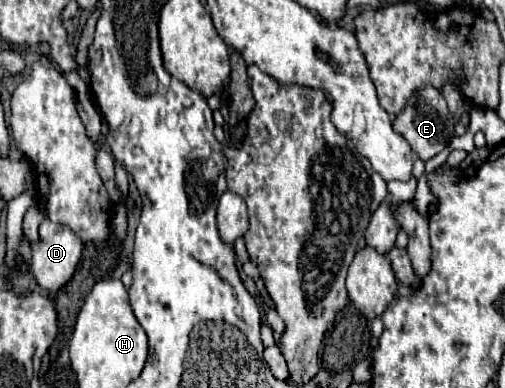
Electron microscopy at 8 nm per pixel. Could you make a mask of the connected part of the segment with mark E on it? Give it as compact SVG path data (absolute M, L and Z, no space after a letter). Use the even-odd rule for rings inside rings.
M423 88L413 98L413 104L409 104L409 108L405 108L405 112L401 112L393 120L393 128L409 142L411 150L421 160L429 160L435 154L439 154L449 144L449 140L455 136L455 118L451 116L451 112L447 108L447 102L445 102L445 98L441 96L439 90L435 90L435 88Z

